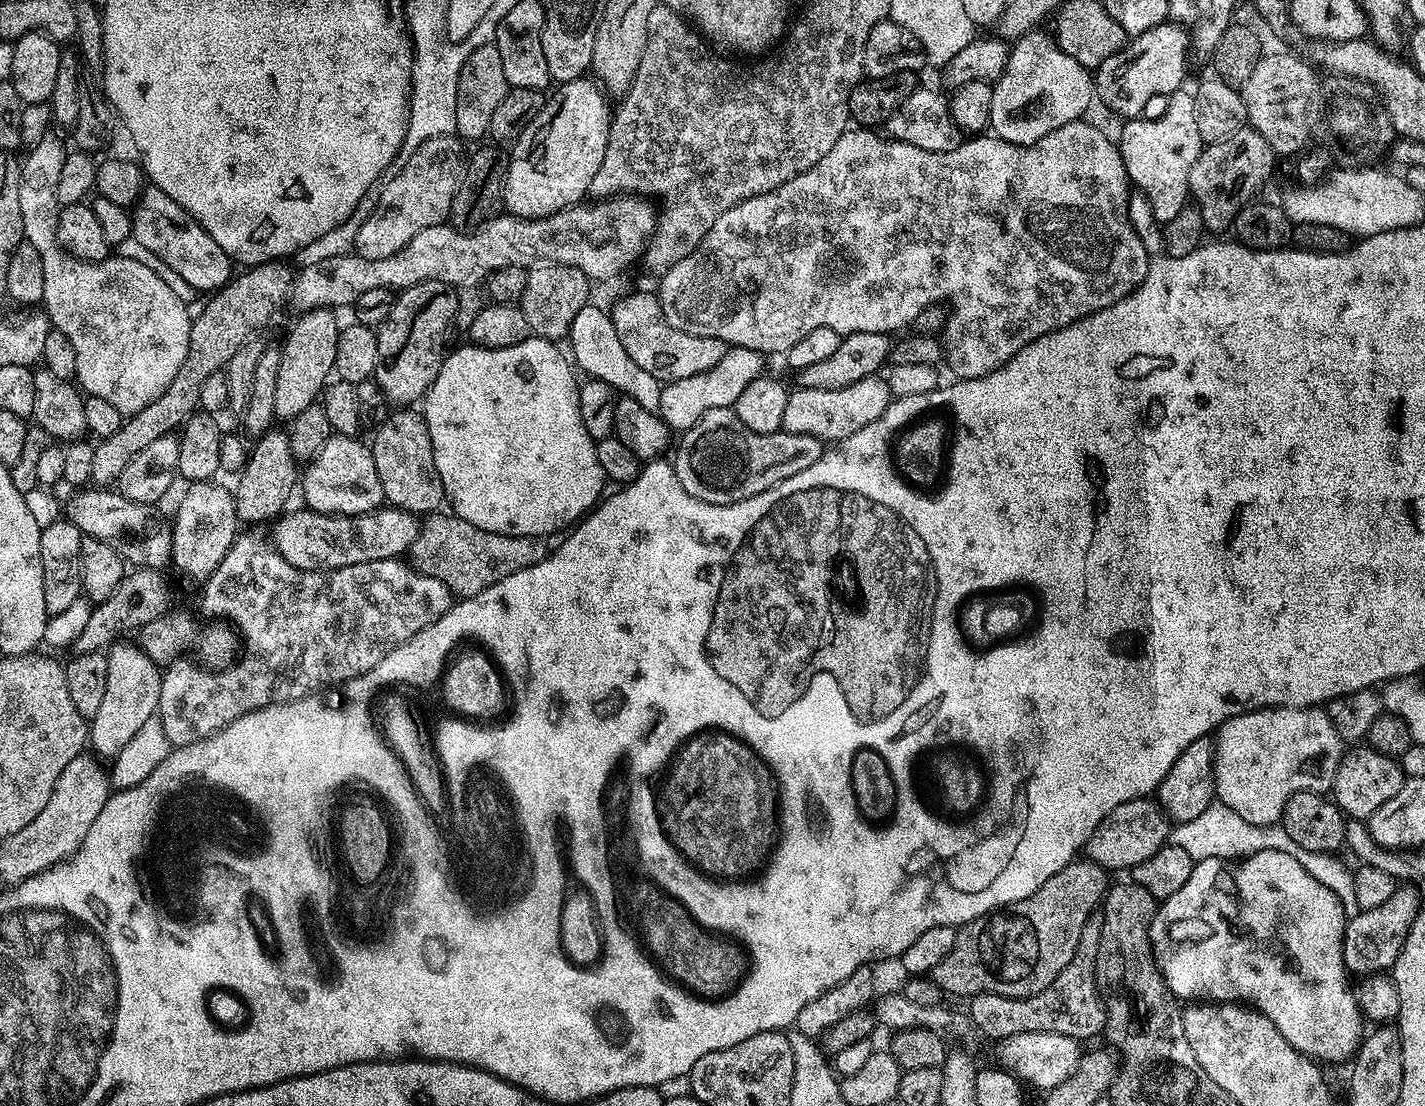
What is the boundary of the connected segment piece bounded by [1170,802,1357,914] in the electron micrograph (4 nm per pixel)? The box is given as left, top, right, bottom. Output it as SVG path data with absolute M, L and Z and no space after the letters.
M1213 802L1209 808L1202 810L1202 814L1198 814L1198 818L1190 818L1190 822L1182 822L1181 824L1175 825L1170 832L1170 843L1174 846L1182 846L1182 850L1186 850L1186 854L1190 854L1190 858L1195 862L1197 860L1205 860L1206 858L1218 858L1219 860L1234 860L1241 861L1249 856L1258 854L1262 850L1282 850L1282 854L1290 854L1294 858L1298 858L1298 862L1302 862L1302 866L1310 874L1314 874L1314 878L1318 878L1318 882L1322 882L1322 886L1326 886L1330 889L1337 897L1340 899L1340 905L1343 906L1345 913L1352 914L1357 911L1356 899L1354 898L1354 872L1350 867L1347 868L1342 861L1339 860L1339 855L1333 854L1331 852L1315 852L1314 850L1302 850L1302 846L1298 846L1298 842L1294 842L1294 838L1290 838L1290 834L1286 834L1286 830L1283 826L1277 826L1274 824L1267 824L1266 826L1254 826L1254 822L1246 822L1246 818L1241 818L1240 815L1234 814L1234 810L1230 810L1230 806L1221 804L1219 802Z

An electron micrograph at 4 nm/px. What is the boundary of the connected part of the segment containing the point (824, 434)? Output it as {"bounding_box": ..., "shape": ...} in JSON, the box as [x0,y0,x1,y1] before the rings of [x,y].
{"bounding_box":[782,374,893,442],"shape":[[[880,374],[861,378],[850,386],[842,386],[842,390],[806,390],[796,386],[789,391],[786,398],[782,429],[790,434],[810,434],[825,442],[839,442],[850,438],[850,434],[858,434],[858,430],[870,426],[870,422],[875,422],[877,418],[882,418],[882,410],[886,410],[886,406],[890,406],[893,399],[887,379]]]}

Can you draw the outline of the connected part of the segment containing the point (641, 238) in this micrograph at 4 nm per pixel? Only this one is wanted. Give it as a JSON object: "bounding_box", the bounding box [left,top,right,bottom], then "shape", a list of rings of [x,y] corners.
{"bounding_box":[290,196,658,314],"shape":[[[613,196],[611,198],[602,198],[596,204],[588,204],[589,202],[581,202],[579,204],[573,204],[570,208],[564,208],[560,212],[550,214],[546,218],[538,218],[537,220],[524,220],[520,216],[514,216],[511,214],[501,214],[492,217],[487,224],[476,229],[474,232],[461,232],[447,223],[439,224],[438,226],[430,226],[426,230],[422,230],[422,234],[414,234],[414,238],[410,238],[410,242],[406,242],[406,246],[402,246],[402,250],[398,250],[398,254],[390,254],[390,258],[362,258],[355,254],[349,254],[346,256],[339,256],[338,258],[326,258],[322,262],[314,262],[314,266],[306,266],[299,269],[295,273],[292,281],[292,288],[290,291],[290,304],[297,309],[297,313],[303,314],[306,312],[312,312],[315,308],[327,308],[329,310],[341,310],[347,306],[355,305],[358,298],[362,298],[362,294],[366,294],[366,290],[382,290],[383,288],[390,288],[393,290],[403,290],[410,286],[418,286],[422,282],[446,282],[451,284],[453,288],[459,290],[469,286],[476,286],[481,283],[487,276],[494,270],[502,270],[502,266],[522,266],[529,270],[546,264],[561,264],[562,266],[574,266],[578,270],[582,270],[582,274],[588,276],[589,281],[596,282],[596,280],[612,280],[615,276],[620,276],[632,263],[639,261],[643,257],[644,249],[648,247],[648,237],[652,235],[652,231],[656,225],[656,217],[658,215],[657,209],[653,207],[647,199],[639,198],[636,196]]]}

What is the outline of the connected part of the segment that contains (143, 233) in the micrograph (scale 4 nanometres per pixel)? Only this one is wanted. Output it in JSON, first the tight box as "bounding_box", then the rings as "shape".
{"bounding_box":[130,187,234,294],"shape":[[[145,187],[137,196],[130,215],[132,239],[146,246],[146,250],[153,252],[156,257],[162,258],[162,262],[166,262],[166,266],[170,266],[170,270],[174,270],[174,274],[181,276],[197,293],[211,294],[232,279],[234,262],[226,250],[222,250],[222,246],[218,246],[218,242],[206,234],[204,227],[160,188]]]}

